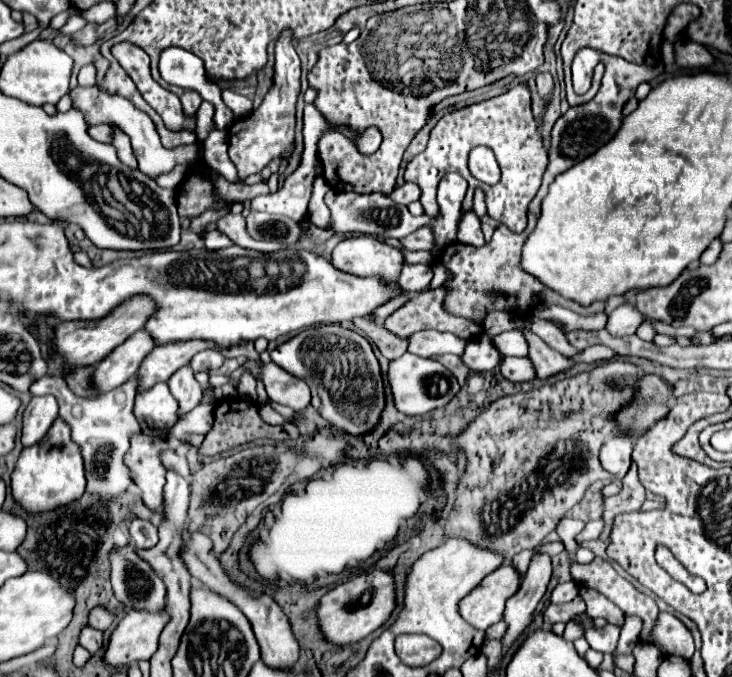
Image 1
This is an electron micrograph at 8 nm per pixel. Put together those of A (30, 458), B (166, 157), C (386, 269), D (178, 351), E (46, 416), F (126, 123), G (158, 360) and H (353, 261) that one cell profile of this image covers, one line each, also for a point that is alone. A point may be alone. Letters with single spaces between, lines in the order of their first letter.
A
B F
C H
D G
E

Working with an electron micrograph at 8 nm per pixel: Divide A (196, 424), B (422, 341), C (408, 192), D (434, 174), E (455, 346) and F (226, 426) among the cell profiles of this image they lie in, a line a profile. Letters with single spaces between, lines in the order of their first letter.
A
B E
C
D
F

